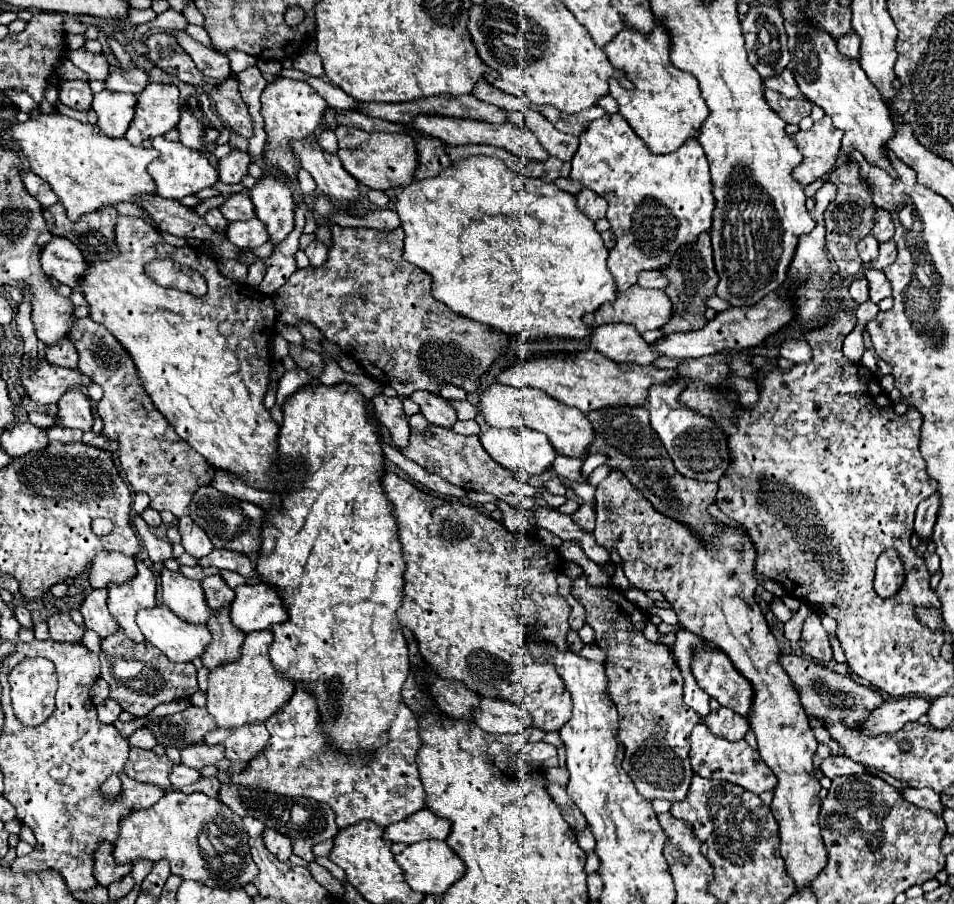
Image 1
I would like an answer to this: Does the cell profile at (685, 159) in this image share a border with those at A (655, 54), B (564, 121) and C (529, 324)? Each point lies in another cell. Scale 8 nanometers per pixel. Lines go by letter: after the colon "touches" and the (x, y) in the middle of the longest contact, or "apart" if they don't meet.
A: touches (644, 141)
B: touches (592, 122)
C: touches (611, 272)

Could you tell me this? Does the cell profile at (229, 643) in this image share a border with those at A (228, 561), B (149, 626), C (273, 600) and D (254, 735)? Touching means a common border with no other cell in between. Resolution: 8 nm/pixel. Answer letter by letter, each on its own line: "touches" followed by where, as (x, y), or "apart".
A: apart
B: touches (210, 638)
C: touches (233, 623)
D: apart

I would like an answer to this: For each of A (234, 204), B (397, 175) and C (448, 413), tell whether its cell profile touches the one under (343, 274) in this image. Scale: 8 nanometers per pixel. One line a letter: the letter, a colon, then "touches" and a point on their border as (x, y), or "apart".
A: apart
B: apart
C: touches (424, 390)

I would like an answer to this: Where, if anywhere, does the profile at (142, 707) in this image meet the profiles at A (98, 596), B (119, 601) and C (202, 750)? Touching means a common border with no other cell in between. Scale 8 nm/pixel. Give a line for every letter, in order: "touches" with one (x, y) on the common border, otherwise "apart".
A: touches (111, 633)
B: touches (130, 637)
C: apart

